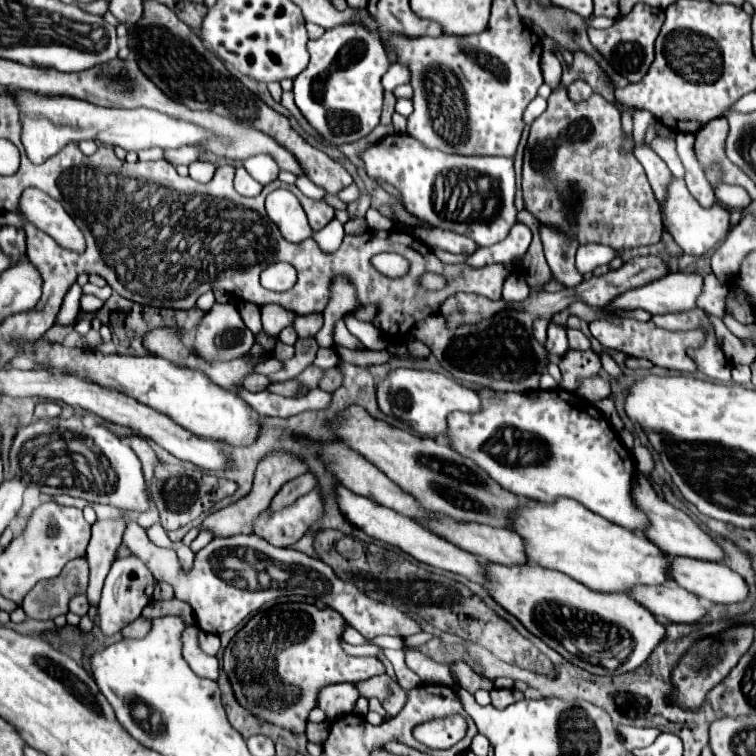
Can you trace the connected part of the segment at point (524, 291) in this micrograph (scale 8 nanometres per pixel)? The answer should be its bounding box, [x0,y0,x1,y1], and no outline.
[502,275,530,301]

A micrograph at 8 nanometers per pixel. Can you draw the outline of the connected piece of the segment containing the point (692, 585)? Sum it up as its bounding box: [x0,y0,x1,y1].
[670,557,748,603]

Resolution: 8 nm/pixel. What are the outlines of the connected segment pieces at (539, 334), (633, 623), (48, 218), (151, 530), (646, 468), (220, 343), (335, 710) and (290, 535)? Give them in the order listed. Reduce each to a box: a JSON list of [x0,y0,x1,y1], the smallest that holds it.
[[532,319,548,343],[482,563,666,675],[20,189,86,253],[146,525,172,547],[632,445,654,474],[194,303,256,361],[318,683,360,721],[252,489,322,547]]

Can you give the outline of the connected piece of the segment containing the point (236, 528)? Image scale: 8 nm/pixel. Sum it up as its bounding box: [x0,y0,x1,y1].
[202,451,306,537]

